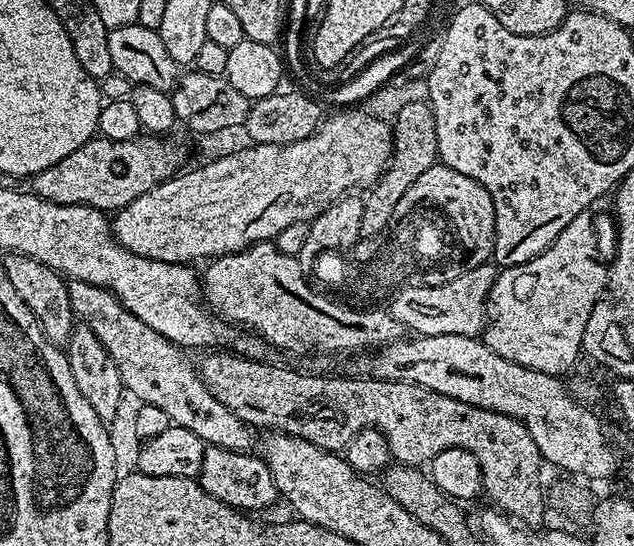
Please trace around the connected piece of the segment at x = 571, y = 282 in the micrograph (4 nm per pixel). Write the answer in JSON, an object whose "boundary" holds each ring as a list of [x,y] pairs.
{"boundary":[[[582,211],[572,217],[568,225],[564,225],[562,232],[542,250],[541,255],[515,267],[501,268],[495,274],[490,296],[486,299],[488,322],[480,336],[488,349],[492,349],[492,353],[521,367],[559,377],[573,369],[578,355],[583,354],[584,328],[588,325],[588,317],[592,317],[596,301],[602,296],[608,274],[607,264],[602,264],[598,256],[598,235],[594,232],[592,216],[590,211]]]}

